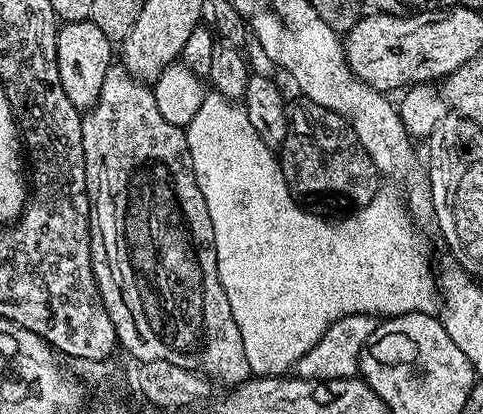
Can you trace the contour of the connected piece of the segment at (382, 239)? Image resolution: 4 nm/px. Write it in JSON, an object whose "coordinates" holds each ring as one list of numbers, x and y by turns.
{"coordinates":[[207,93,199,111,190,124,185,127,189,153,193,157,193,173,197,177,197,185,201,189,201,197,205,197,205,205,209,205,209,221,213,221,213,241,217,253,217,273,221,285,225,289,225,297,229,297,229,305,233,309,233,321,237,321,237,329,241,329,241,345,245,345,245,357,249,361,249,369,255,377,283,377,294,368,295,363,321,341,325,329,333,325,333,321,341,321,341,317,350,315,369,315,372,317,394,317,408,315,418,311,434,312,437,307,437,275,431,271,431,255,423,244,421,236,415,232,416,220,411,218,404,200,395,195,380,193,373,201,362,204,352,215,330,223,319,215,310,215,305,208,299,207,300,200,293,194,291,186,285,181,283,168,276,152,249,125,247,112,238,102,226,99,224,95]]}

